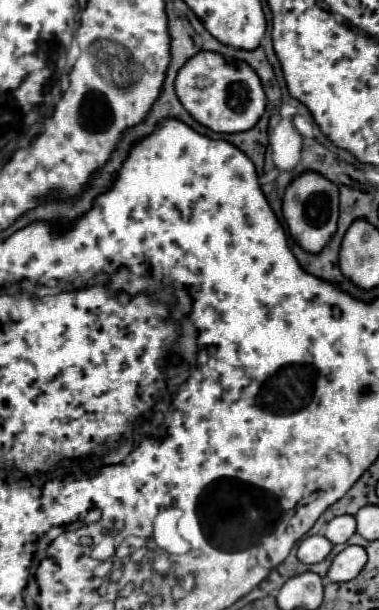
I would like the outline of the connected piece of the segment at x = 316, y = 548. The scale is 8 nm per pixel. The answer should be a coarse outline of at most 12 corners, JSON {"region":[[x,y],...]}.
{"region":[[308,536],[298,546],[304,564],[322,562],[332,550],[326,536]]}

